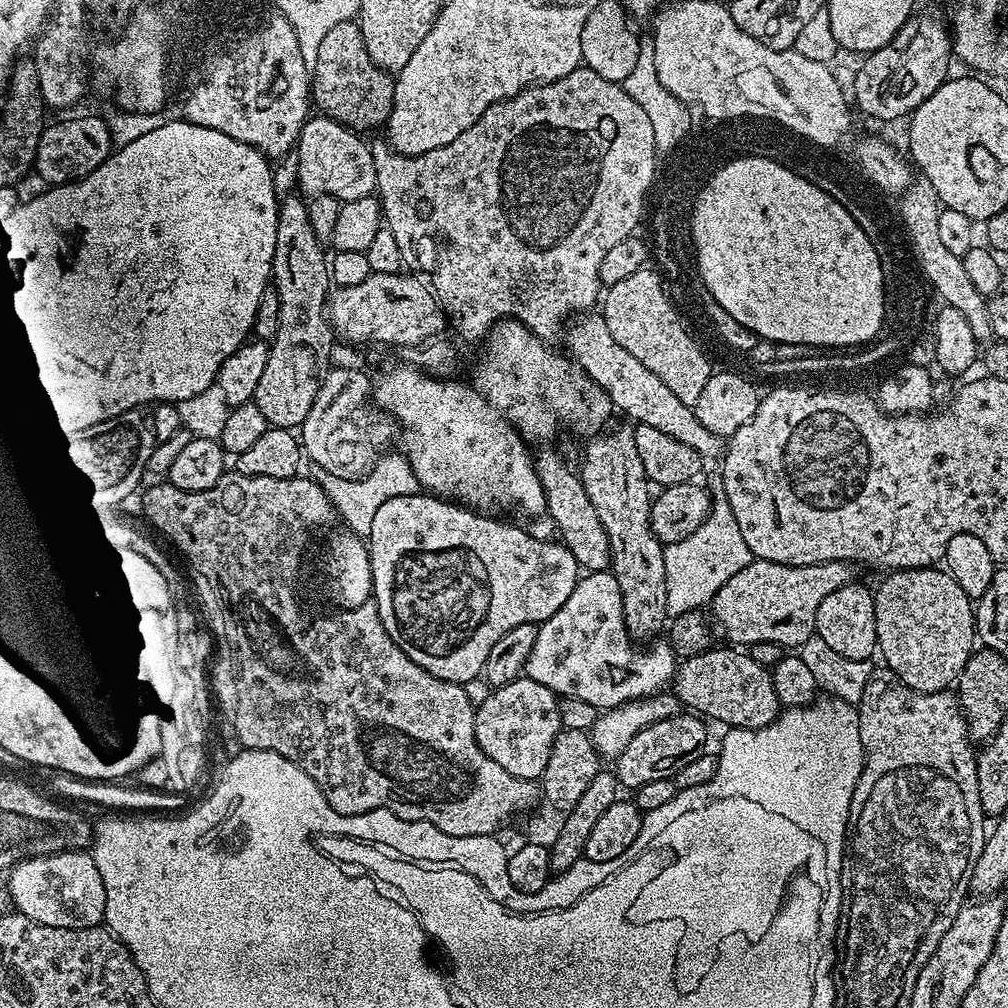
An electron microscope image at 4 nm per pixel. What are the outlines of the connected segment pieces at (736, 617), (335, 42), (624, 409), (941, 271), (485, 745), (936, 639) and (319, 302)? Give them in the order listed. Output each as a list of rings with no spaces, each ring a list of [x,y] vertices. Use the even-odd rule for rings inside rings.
[[[753,558],[734,574],[734,578],[730,578],[730,582],[726,582],[726,586],[722,586],[722,590],[718,590],[718,594],[714,594],[710,605],[711,623],[724,631],[728,639],[725,641],[736,646],[774,642],[788,650],[799,649],[816,631],[816,615],[818,606],[822,606],[822,598],[853,583],[852,572],[853,565],[844,562],[786,566]]]
[[[356,20],[338,22],[318,45],[318,62],[310,69],[310,100],[321,113],[353,130],[387,125],[394,98],[394,80],[370,62]]]
[[[589,310],[577,315],[575,320],[576,324],[569,323],[562,332],[562,340],[568,343],[567,351],[574,363],[606,393],[619,415],[621,412],[633,425],[654,426],[662,430],[662,434],[670,434],[670,438],[698,450],[698,454],[705,458],[719,457],[723,453],[726,444],[721,436],[710,434],[710,430],[698,422],[693,405],[678,402],[677,396],[652,371],[646,370],[646,366],[642,366],[642,362],[623,346],[618,346],[599,311]]]
[[[917,178],[909,196],[899,198],[899,213],[904,224],[905,234],[916,256],[919,275],[926,281],[927,287],[933,288],[944,299],[947,307],[959,310],[966,318],[966,323],[974,333],[977,342],[988,342],[993,339],[990,326],[990,314],[986,297],[977,290],[974,282],[966,275],[963,259],[955,256],[938,238],[938,214],[941,210],[940,199],[934,186],[923,178]]]
[[[521,678],[506,686],[489,691],[484,701],[479,701],[476,708],[476,725],[474,734],[478,738],[478,746],[486,750],[489,758],[494,758],[498,766],[503,766],[514,778],[539,781],[546,770],[546,762],[550,762],[550,750],[554,746],[554,738],[562,727],[560,723],[560,700],[556,693],[550,691],[542,682],[534,682]]]
[[[940,566],[902,568],[885,576],[874,588],[876,647],[893,672],[889,673],[915,692],[951,689],[978,647],[974,601]]]
[[[279,197],[278,203],[278,238],[274,238],[274,258],[272,259],[271,287],[278,294],[278,326],[269,343],[269,357],[259,379],[257,389],[254,390],[252,400],[262,410],[262,418],[274,428],[296,430],[301,427],[303,420],[310,411],[315,395],[318,394],[321,383],[322,369],[332,352],[334,333],[328,323],[326,315],[326,301],[330,295],[330,281],[328,279],[329,257],[324,256],[325,245],[316,237],[310,227],[310,214],[305,197]]]

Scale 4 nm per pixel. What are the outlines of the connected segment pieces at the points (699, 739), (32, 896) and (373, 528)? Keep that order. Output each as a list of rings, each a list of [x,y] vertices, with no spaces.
[[[681,714],[662,718],[646,726],[646,730],[634,734],[626,750],[622,750],[622,754],[614,760],[614,771],[621,789],[635,790],[646,782],[673,779],[676,772],[682,770],[682,766],[687,766],[689,762],[694,762],[694,758],[705,755],[707,748],[704,747],[708,744],[707,726],[709,727],[695,714]]]
[[[69,850],[49,856],[30,856],[20,861],[7,876],[11,907],[42,926],[94,928],[104,924],[106,890],[91,851]]]
[[[417,494],[415,496],[403,496],[402,498],[390,498],[390,502],[382,502],[382,507],[374,513],[374,523],[370,526],[370,534],[366,537],[368,546],[368,557],[372,567],[372,594],[378,614],[382,618],[382,626],[394,642],[422,670],[434,674],[434,678],[454,682],[465,686],[471,685],[471,680],[481,675],[484,671],[484,663],[490,654],[494,642],[502,638],[514,626],[526,626],[527,624],[541,625],[545,620],[549,620],[552,615],[570,598],[574,590],[576,581],[581,575],[582,569],[576,563],[574,554],[565,544],[557,542],[555,539],[539,540],[532,536],[531,531],[519,528],[516,524],[503,524],[500,520],[495,520],[492,514],[485,514],[480,510],[473,510],[459,502],[453,502],[447,498],[433,496],[431,494]]]

